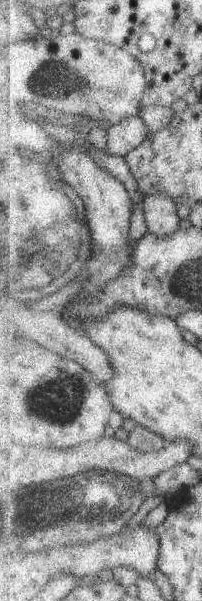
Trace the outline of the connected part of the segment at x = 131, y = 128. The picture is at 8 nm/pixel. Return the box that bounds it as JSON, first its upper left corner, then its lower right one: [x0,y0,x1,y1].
[105,116,150,156]

